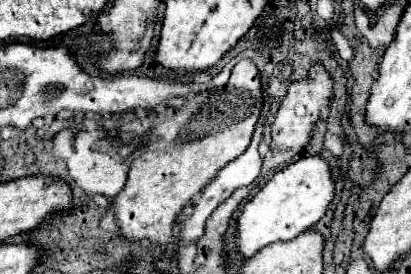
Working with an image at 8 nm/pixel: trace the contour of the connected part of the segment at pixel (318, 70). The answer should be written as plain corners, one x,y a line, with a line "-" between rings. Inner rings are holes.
311,63
309,71
307,71
307,77
299,79
299,81
293,81
289,85
289,91
287,91
287,95
285,95
285,99
283,99
279,111
277,111
277,117
271,125
273,141
271,141
269,153
263,159
263,177
271,169
275,169
277,165
291,161
297,153
301,153
307,147
307,143
313,137
315,125
323,119
321,111
325,107
329,107
333,97
335,97
333,95
333,77
331,77
331,73
327,73
327,69
321,63

